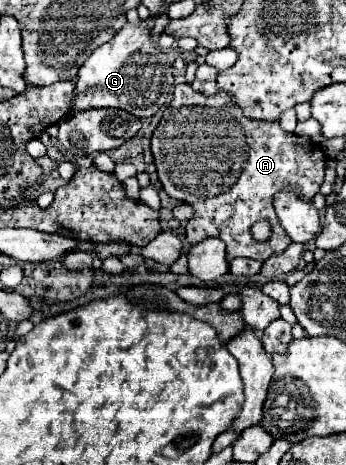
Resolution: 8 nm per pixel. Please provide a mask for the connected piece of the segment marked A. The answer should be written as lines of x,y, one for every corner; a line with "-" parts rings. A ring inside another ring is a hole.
189,84
175,86
173,102
163,112
161,122
153,132
151,150
165,192
179,202
195,204
195,216
187,222
187,242
195,246
205,238
219,238
227,244
227,260
243,256
263,262
269,256
283,252
291,244
291,238
277,220
273,208
273,194
281,188
295,186
303,194
303,198
313,198
313,194
323,182
327,162
325,154
321,152
321,146
281,130
279,122
247,118
225,90
219,90
215,96
205,96
195,92
-
259,220
269,220
273,226
273,236
267,242
257,242
251,236
251,224

